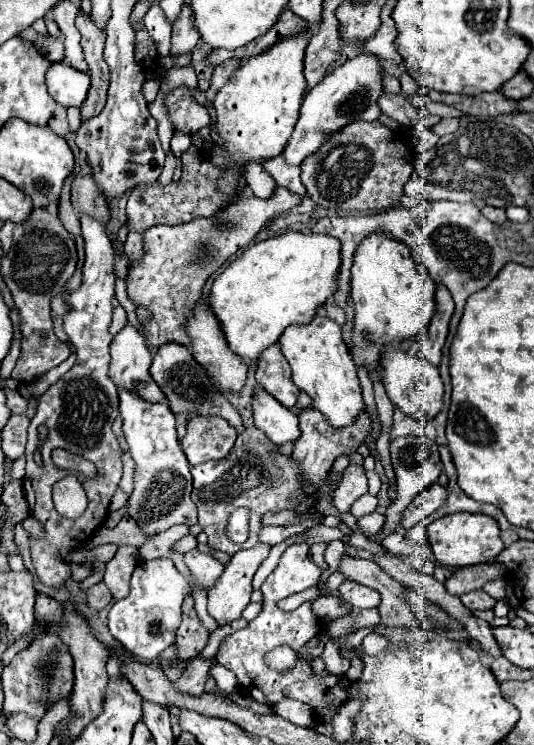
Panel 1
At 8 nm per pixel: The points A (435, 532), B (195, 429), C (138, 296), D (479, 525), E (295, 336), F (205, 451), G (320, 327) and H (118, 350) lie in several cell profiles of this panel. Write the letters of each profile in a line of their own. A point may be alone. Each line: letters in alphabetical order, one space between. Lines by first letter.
A D
B F
C
E G
H

